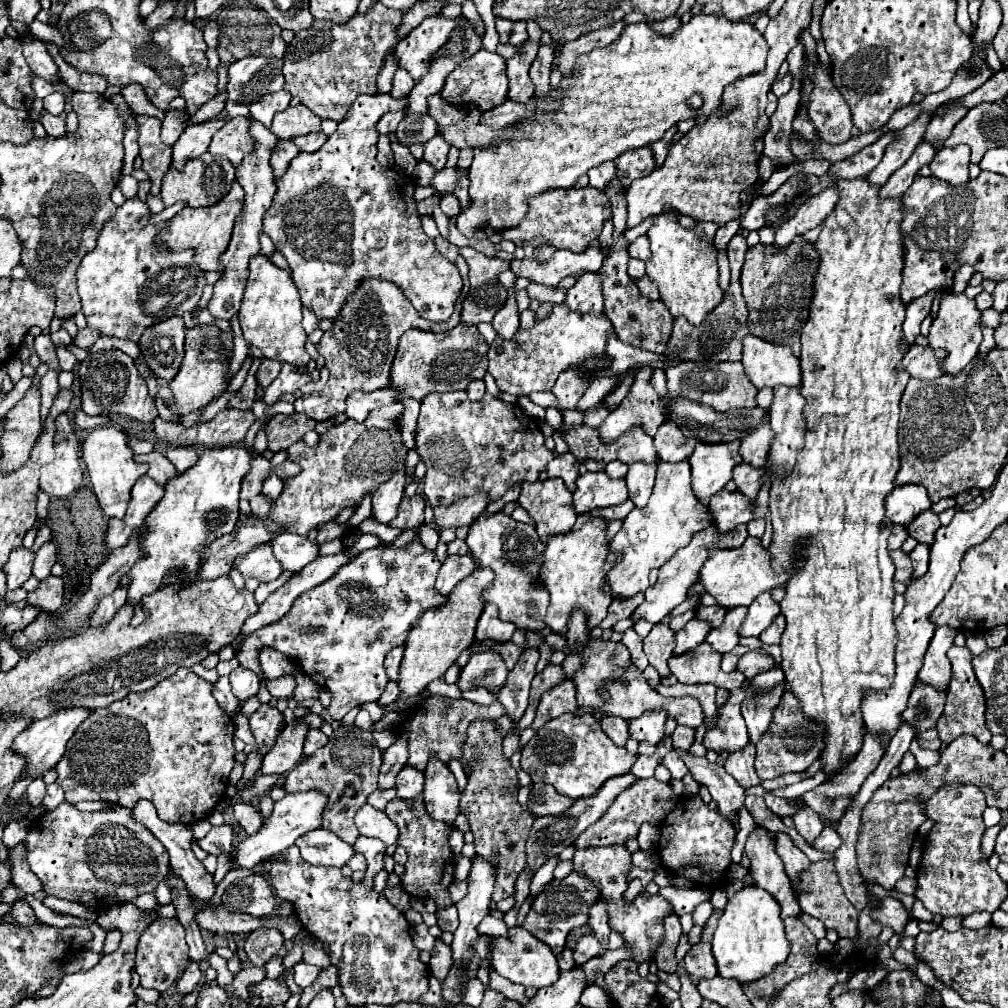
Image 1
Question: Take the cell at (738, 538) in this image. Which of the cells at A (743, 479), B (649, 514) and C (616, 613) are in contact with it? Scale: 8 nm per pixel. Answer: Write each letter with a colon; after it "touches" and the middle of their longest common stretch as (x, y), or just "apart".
A: apart
B: touches (684, 545)
C: touches (639, 604)

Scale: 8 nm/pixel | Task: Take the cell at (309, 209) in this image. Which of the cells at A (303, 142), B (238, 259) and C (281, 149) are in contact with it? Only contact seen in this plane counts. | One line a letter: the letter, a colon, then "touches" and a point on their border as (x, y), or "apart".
A: touches (315, 150)
B: touches (274, 194)
C: touches (287, 166)

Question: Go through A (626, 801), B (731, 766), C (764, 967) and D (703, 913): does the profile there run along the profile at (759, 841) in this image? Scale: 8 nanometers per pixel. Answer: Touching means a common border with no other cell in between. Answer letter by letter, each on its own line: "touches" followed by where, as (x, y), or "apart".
A: apart
B: apart
C: touches (772, 896)
D: apart

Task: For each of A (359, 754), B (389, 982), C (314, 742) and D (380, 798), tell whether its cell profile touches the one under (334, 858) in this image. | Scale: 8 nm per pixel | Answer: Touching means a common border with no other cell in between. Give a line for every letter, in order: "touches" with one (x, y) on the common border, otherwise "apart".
A: touches (336, 835)
B: touches (312, 863)
C: apart
D: apart

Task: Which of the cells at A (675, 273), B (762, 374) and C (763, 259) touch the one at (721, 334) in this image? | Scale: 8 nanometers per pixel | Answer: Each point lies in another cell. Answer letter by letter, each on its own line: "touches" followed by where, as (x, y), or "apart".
A: touches (705, 316)
B: touches (742, 346)
C: touches (741, 291)

